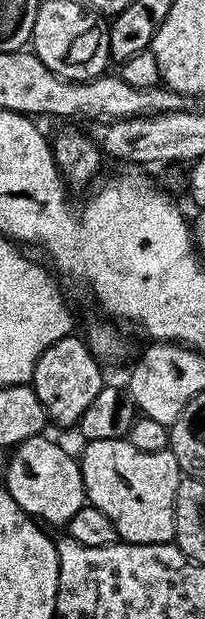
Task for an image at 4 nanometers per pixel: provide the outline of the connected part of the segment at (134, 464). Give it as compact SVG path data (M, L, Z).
M127 437L107 438L84 442L84 451L78 454L84 493L87 505L98 508L114 524L117 535L125 542L134 544L158 544L172 542L176 537L176 489L182 477L182 471L172 449L162 452L142 452L134 448Z

